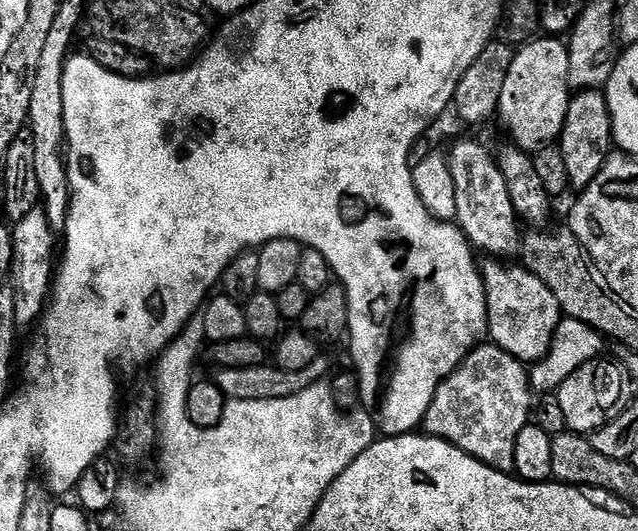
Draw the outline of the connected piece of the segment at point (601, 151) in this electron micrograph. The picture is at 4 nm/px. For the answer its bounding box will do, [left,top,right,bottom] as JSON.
[559,90,614,189]

